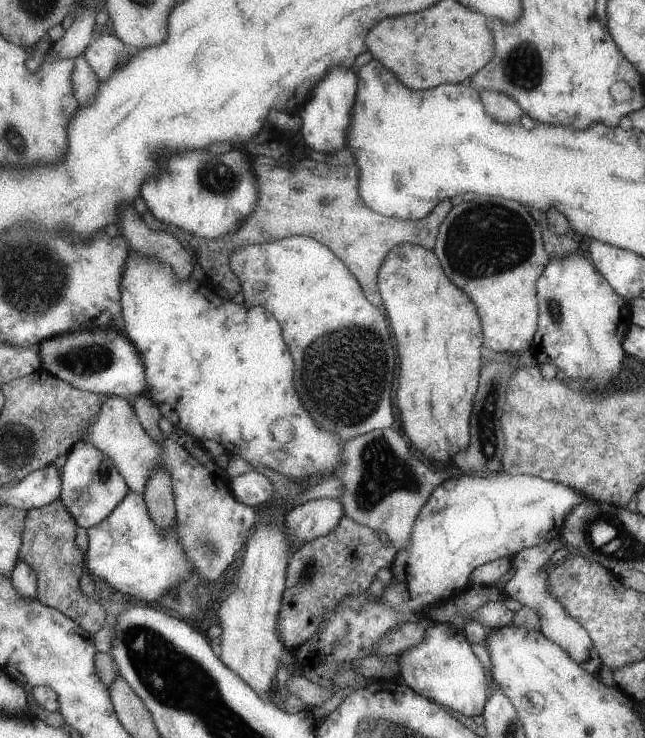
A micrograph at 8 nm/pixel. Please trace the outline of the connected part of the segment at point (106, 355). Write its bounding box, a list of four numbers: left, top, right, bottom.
[36,326,149,399]

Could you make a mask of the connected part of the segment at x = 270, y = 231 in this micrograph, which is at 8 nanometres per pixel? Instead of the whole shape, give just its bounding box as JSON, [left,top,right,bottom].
[189,156,452,306]

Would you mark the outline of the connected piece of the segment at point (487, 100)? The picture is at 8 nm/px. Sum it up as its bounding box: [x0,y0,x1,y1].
[477,90,521,124]

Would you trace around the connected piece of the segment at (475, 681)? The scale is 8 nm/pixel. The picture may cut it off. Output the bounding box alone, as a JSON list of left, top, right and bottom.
[398,623,487,717]

